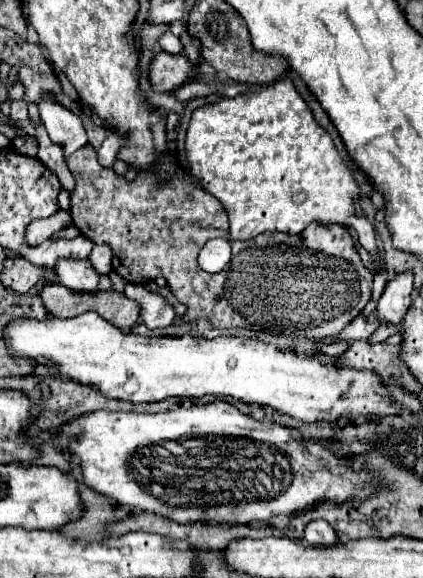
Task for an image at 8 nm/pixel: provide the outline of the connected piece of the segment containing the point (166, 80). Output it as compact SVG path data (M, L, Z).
M156 52L150 62L148 80L154 92L170 92L194 76L194 68L186 64L184 56L172 56L166 52Z

